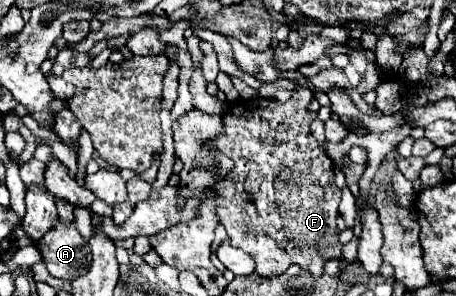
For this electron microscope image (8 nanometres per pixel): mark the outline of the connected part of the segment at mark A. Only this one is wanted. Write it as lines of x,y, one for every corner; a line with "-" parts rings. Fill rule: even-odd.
57,222
57,226
45,234
41,254
49,274
57,278
75,280
85,274
91,264
87,240
75,230
73,224
65,226

